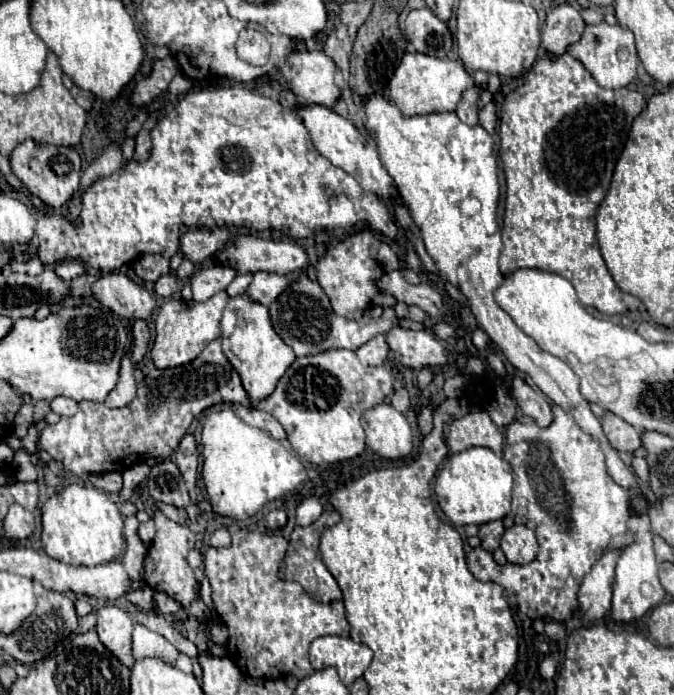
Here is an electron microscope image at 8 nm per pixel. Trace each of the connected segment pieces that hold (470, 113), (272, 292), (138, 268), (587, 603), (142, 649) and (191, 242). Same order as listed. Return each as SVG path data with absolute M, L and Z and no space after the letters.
M472 86L472 90L464 92L464 98L456 108L458 118L470 126L478 124L478 98L480 98L480 86Z
M256 272L248 290L246 290L246 296L252 298L252 302L260 302L264 306L268 306L270 302L274 302L282 290L290 284L290 280L286 280L284 276L280 274L270 274L270 272Z
M146 254L144 258L138 258L132 264L132 268L134 268L138 278L148 280L148 282L156 282L162 274L170 272L168 260L164 256L160 256L160 254Z
M620 550L604 552L592 570L584 576L578 590L578 602L586 620L604 618L612 604L612 584L614 584L614 566L620 558Z
M134 626L132 654L134 654L136 660L158 656L158 658L166 660L168 664L174 664L176 656L178 656L178 650L164 636L148 630L146 626Z
M198 228L188 230L180 236L180 254L194 262L196 266L204 264L208 258L212 258L230 238L232 234L222 228Z

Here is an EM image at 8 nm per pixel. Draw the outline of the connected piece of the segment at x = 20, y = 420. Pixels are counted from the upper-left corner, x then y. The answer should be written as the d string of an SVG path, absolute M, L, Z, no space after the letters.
M24 404L24 406L20 408L20 412L16 414L16 420L14 420L14 434L16 434L18 438L24 438L32 422L34 422L34 420L32 420L32 406L30 406L30 404Z

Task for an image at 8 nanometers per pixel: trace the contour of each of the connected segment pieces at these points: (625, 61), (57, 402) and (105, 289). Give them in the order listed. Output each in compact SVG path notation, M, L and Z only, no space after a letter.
M600 22L596 26L586 26L580 42L574 42L566 50L576 60L584 64L584 68L596 78L596 82L602 88L624 88L636 78L636 66L638 66L638 54L634 48L634 36L630 30L624 30L620 24L610 26L606 22Z
M58 396L50 402L50 408L52 408L52 412L56 412L60 416L72 416L78 412L78 402L74 402L72 398L66 398L66 396Z
M124 274L100 276L90 288L102 306L110 308L114 314L126 320L146 320L152 316L152 310L156 306L154 296Z

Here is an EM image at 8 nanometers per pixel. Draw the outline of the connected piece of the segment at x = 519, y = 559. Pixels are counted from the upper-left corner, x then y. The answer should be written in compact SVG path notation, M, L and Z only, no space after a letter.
M514 524L512 528L508 528L504 532L500 548L506 554L508 562L528 564L528 562L532 562L536 558L538 542L536 542L536 536L534 536L534 532L530 528Z

